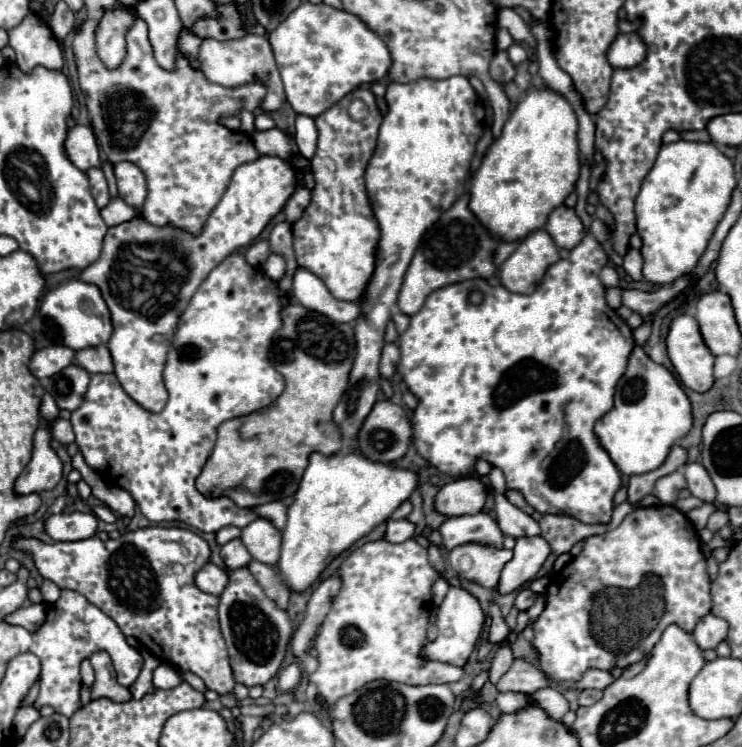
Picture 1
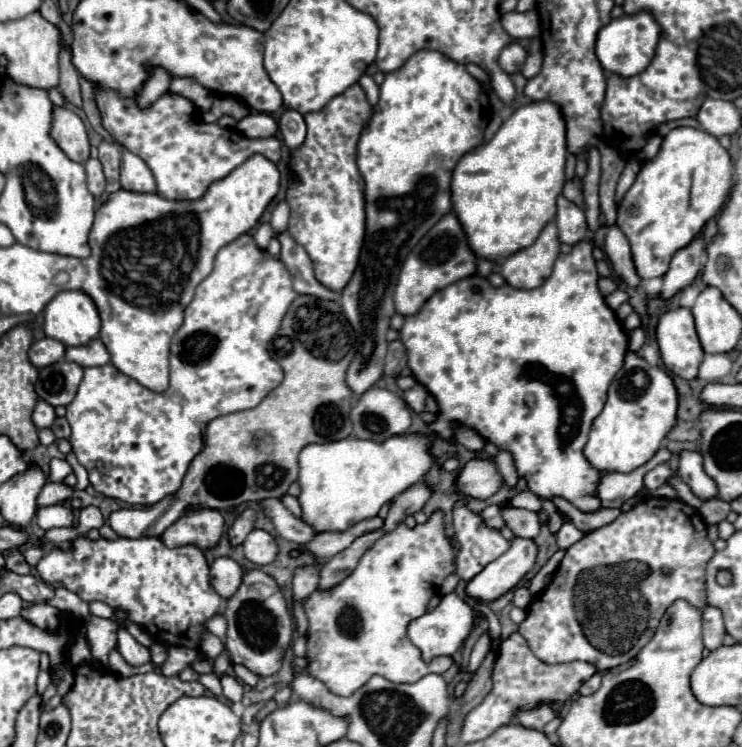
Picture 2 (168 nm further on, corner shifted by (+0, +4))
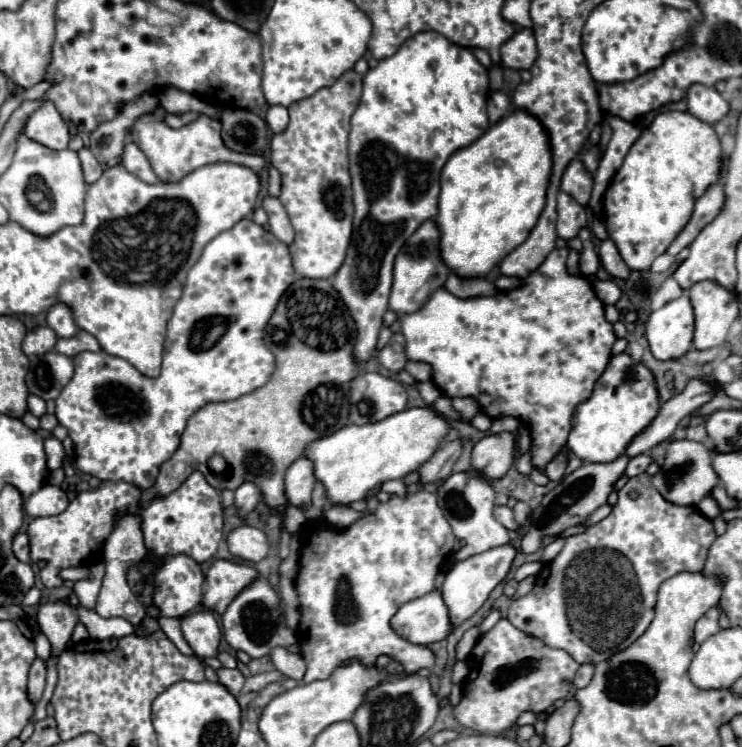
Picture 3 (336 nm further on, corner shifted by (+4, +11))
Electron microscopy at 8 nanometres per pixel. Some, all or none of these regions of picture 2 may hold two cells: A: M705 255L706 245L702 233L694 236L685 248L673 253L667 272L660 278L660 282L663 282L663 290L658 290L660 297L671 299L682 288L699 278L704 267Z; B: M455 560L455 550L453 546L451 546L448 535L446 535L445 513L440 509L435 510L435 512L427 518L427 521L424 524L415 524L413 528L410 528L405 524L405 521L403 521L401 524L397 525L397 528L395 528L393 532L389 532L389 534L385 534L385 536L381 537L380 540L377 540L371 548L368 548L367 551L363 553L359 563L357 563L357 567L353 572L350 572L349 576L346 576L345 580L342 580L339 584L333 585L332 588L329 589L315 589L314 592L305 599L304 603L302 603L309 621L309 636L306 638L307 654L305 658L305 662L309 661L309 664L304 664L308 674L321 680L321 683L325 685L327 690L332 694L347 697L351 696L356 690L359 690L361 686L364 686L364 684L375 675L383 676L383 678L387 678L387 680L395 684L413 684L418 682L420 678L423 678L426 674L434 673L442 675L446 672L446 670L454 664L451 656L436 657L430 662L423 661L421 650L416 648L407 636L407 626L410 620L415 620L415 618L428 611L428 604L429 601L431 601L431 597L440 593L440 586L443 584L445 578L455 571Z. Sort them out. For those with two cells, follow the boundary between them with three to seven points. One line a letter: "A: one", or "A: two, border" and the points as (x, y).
A: one
B: one

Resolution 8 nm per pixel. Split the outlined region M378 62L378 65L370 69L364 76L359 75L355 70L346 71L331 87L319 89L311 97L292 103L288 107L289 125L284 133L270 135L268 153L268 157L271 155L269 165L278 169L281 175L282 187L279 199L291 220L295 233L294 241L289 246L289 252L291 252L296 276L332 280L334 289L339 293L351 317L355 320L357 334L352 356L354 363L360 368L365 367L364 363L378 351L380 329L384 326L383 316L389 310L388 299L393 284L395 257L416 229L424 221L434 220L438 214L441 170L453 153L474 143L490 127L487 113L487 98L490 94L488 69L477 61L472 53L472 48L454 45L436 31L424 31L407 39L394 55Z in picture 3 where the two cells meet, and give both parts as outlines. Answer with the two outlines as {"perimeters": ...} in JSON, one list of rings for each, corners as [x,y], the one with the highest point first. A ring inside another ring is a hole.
{"perimeters":[[[[424,31],[417,33],[414,37],[410,37],[399,47],[398,51],[387,57],[382,61],[378,61],[378,65],[370,69],[364,76],[362,76],[362,94],[361,100],[358,102],[357,109],[354,110],[350,118],[350,130],[348,136],[348,157],[349,157],[349,171],[352,177],[352,201],[354,204],[354,218],[352,238],[348,250],[346,250],[346,257],[342,261],[341,268],[332,277],[332,285],[337,293],[344,301],[347,310],[351,314],[356,324],[356,342],[352,352],[354,363],[358,367],[363,368],[364,363],[371,359],[371,355],[376,353],[380,329],[384,326],[383,316],[389,310],[388,299],[393,284],[393,270],[395,257],[399,254],[401,247],[408,241],[408,238],[415,233],[416,229],[429,219],[434,220],[438,214],[438,199],[441,190],[440,172],[449,157],[456,153],[458,149],[471,145],[476,139],[479,139],[487,129],[490,127],[488,113],[487,113],[487,98],[490,94],[488,69],[484,67],[472,53],[472,48],[465,48],[459,45],[454,45],[441,33],[436,31]]],[[[355,70],[346,71],[335,81],[334,85],[331,87],[324,87],[324,89],[319,89],[317,93],[311,95],[311,97],[306,97],[301,99],[301,101],[296,101],[288,107],[289,110],[289,125],[284,133],[271,134],[269,137],[270,146],[268,157],[271,155],[271,162],[269,165],[278,169],[281,175],[282,187],[281,195],[279,199],[281,204],[291,220],[291,226],[293,226],[295,237],[294,241],[289,246],[289,252],[291,252],[291,258],[293,260],[293,268],[296,271],[296,276],[306,277],[309,279],[327,279],[332,280],[335,273],[341,268],[342,261],[346,257],[346,250],[349,248],[350,238],[352,238],[353,231],[353,218],[354,218],[354,204],[352,201],[352,177],[349,171],[349,157],[348,157],[348,136],[350,130],[350,118],[353,115],[354,110],[357,109],[358,102],[361,100],[362,94],[362,76],[356,73]]]]}

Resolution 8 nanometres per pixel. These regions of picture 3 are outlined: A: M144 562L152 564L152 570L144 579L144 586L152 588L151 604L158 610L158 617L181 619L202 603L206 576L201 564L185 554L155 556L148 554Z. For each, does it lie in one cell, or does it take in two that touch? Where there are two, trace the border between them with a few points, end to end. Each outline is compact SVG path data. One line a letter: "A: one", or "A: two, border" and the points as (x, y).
A: one

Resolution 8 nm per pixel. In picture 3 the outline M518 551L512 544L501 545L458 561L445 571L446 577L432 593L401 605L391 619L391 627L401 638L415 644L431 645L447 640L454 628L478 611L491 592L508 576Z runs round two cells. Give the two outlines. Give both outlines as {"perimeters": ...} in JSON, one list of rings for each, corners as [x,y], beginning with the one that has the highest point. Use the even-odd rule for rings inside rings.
{"perimeters":[[[[512,544],[501,545],[493,549],[473,555],[464,561],[458,561],[453,567],[445,571],[446,577],[440,583],[439,589],[445,600],[446,608],[449,608],[450,620],[454,628],[458,628],[465,620],[478,611],[478,609],[489,599],[491,592],[500,585],[508,576],[513,565],[513,559],[518,551]]],[[[439,587],[401,605],[391,619],[391,627],[401,638],[426,646],[447,640],[454,630]]]]}

